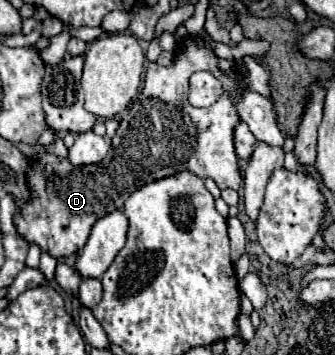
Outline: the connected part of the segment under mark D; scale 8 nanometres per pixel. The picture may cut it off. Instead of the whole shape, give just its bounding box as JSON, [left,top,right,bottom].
[17,36,245,258]

